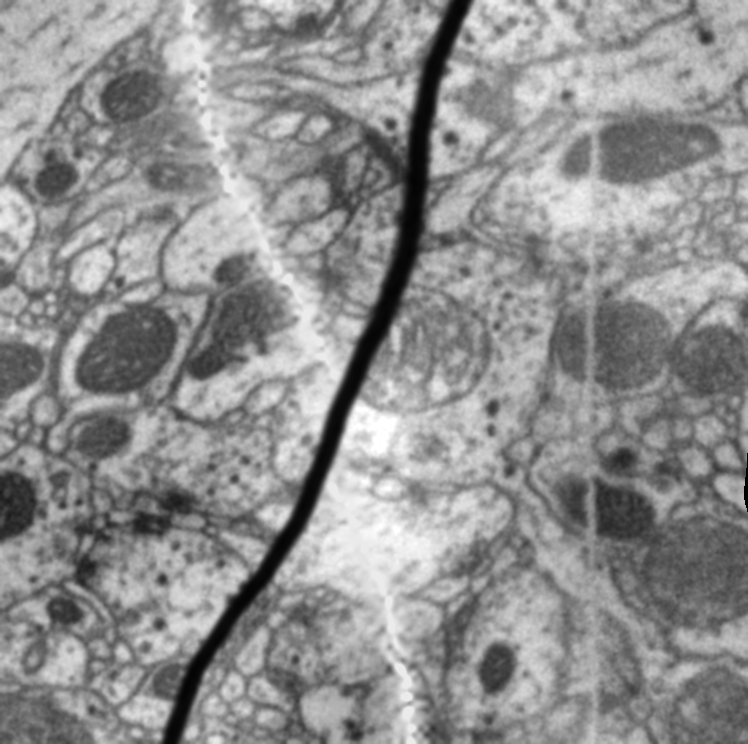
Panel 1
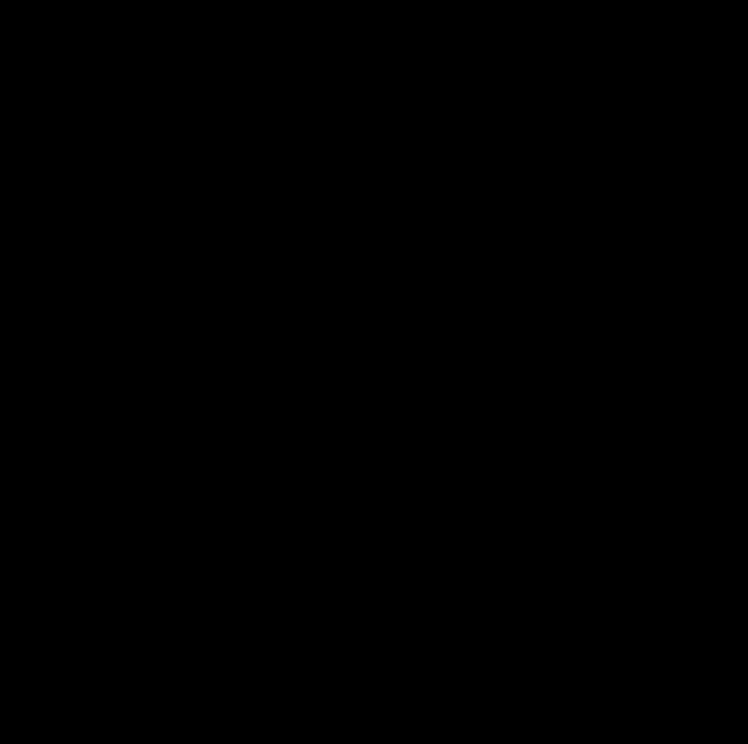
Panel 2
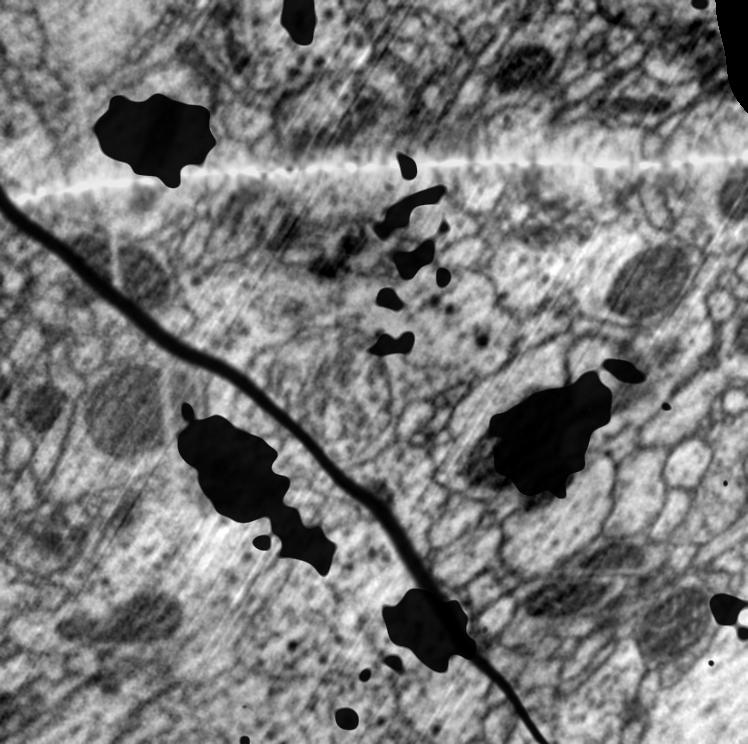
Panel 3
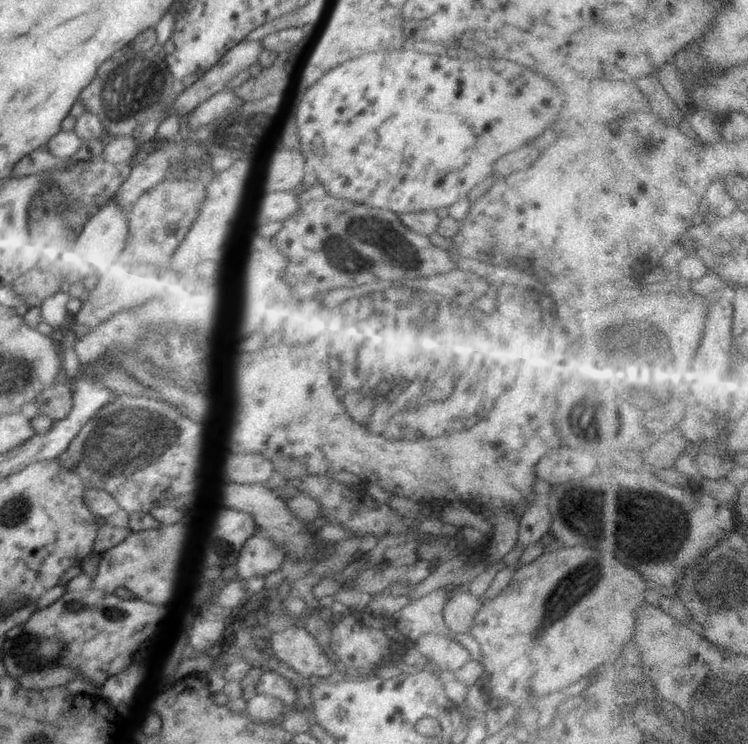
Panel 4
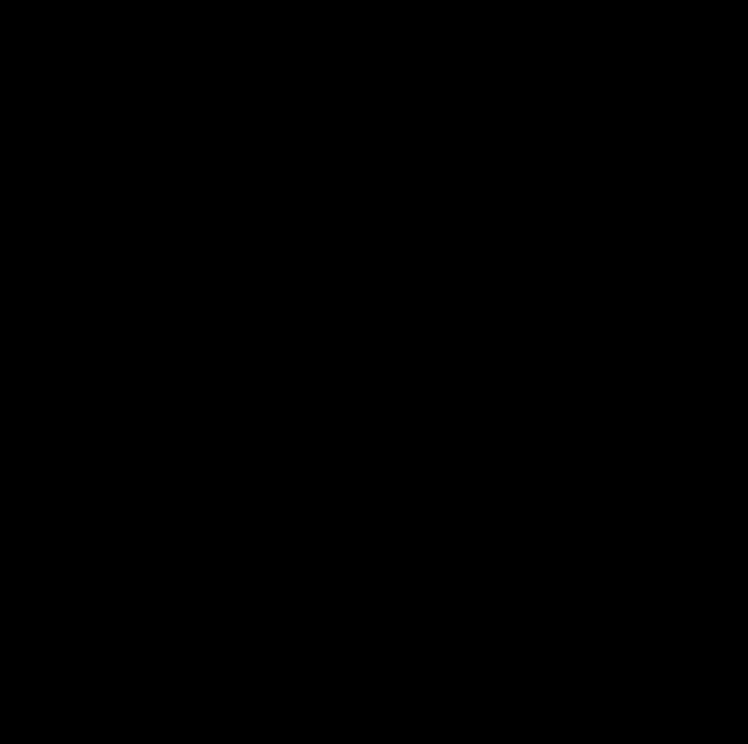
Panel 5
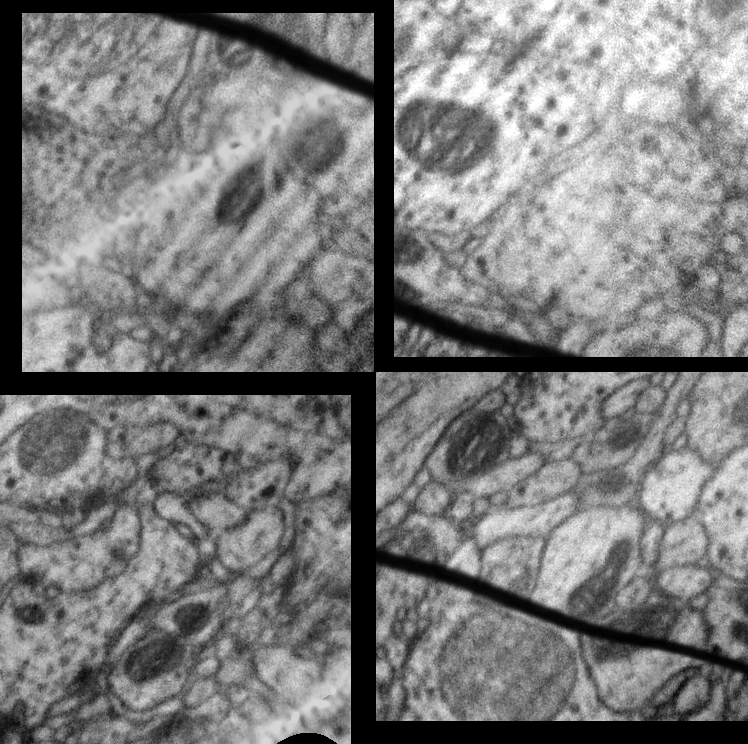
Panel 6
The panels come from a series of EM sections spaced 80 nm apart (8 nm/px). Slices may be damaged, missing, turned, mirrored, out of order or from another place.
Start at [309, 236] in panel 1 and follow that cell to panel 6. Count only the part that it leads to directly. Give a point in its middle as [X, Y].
[686, 583]

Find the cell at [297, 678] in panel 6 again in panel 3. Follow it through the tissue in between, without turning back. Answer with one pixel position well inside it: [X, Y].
[378, 77]

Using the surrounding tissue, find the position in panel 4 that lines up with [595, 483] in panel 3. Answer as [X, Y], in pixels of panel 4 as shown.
[200, 247]

